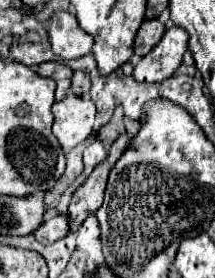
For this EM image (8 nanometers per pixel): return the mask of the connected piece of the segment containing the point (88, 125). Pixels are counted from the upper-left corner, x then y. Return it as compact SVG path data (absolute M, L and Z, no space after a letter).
M71 92L65 96L65 100L53 104L53 134L57 136L65 152L93 134L95 114L95 104L89 98L75 96Z

